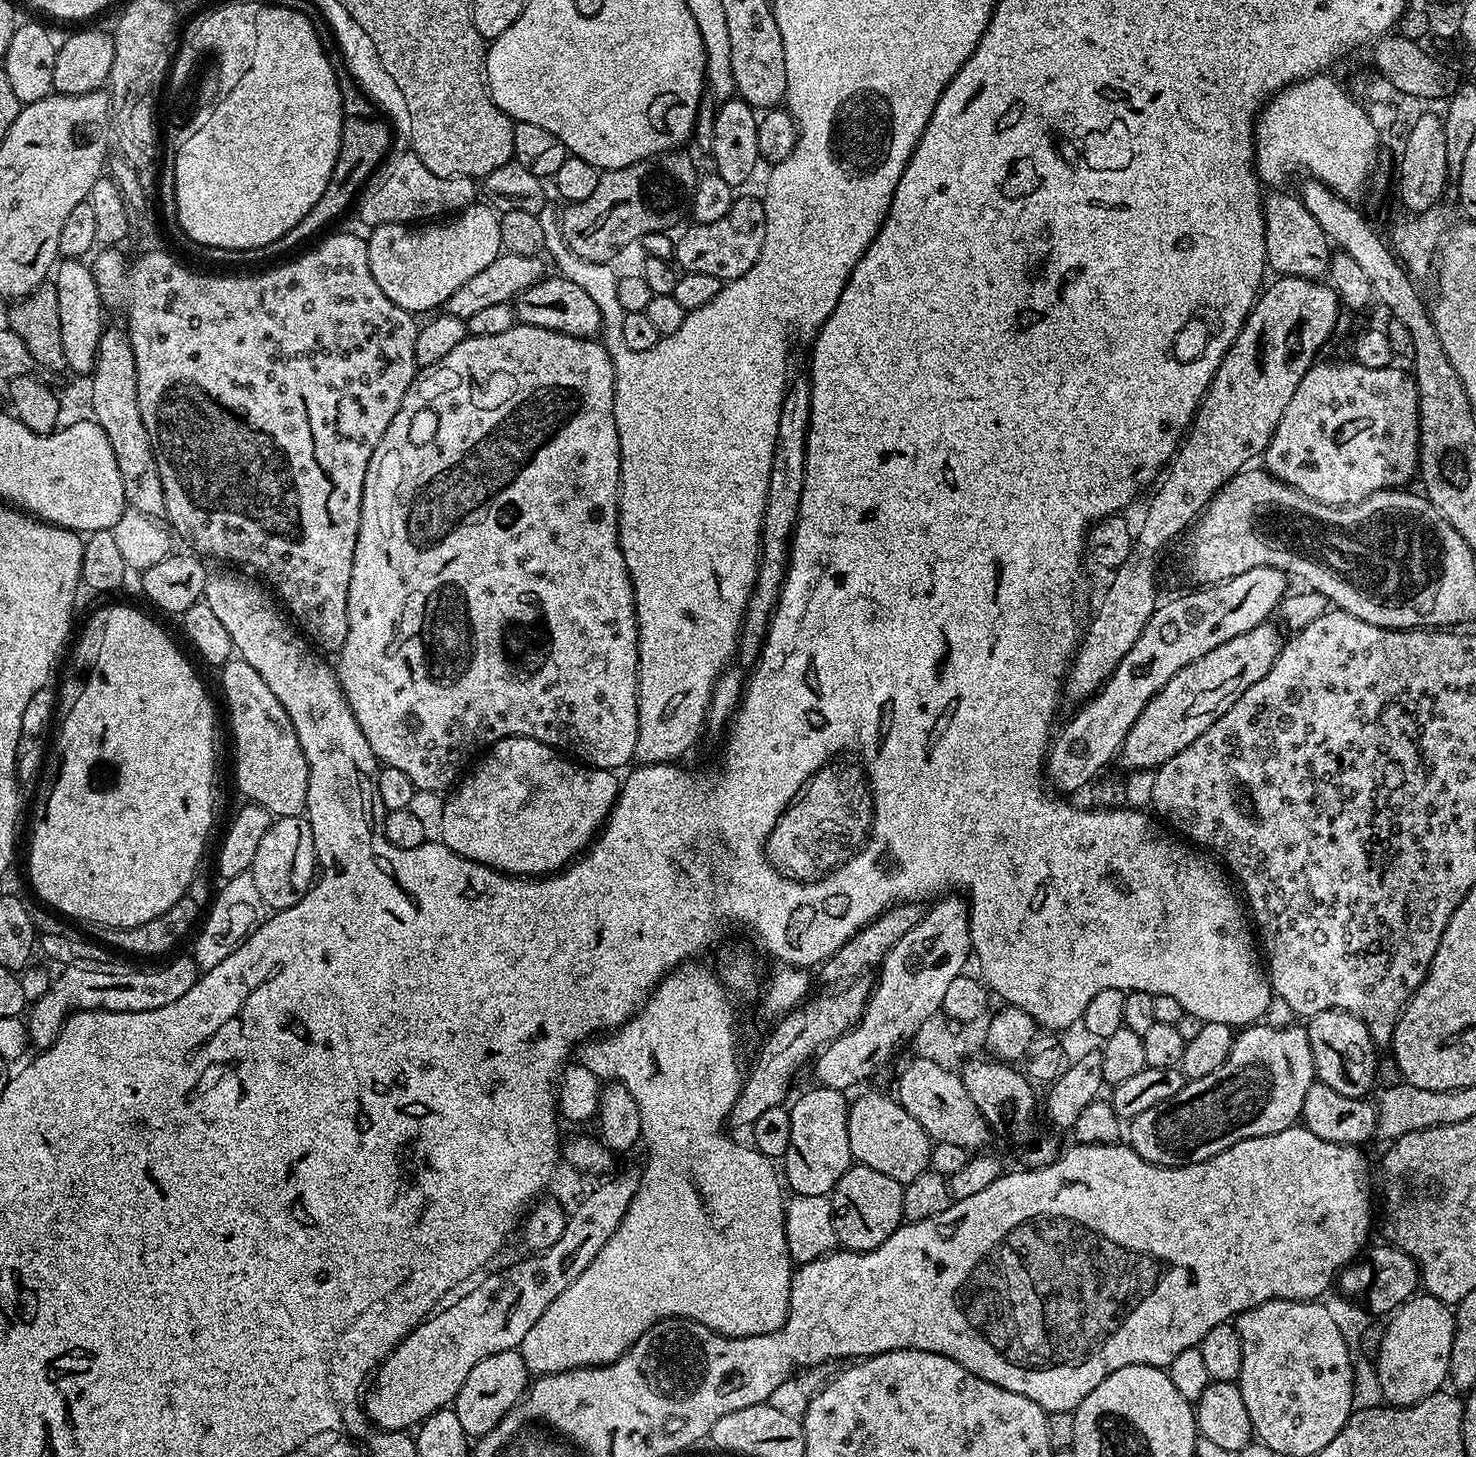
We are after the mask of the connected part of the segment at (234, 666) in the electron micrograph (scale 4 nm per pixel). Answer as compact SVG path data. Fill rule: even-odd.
M233 658L219 672L236 739L236 784L243 799L266 809L274 818L304 816L308 807L308 763L282 702L250 662Z

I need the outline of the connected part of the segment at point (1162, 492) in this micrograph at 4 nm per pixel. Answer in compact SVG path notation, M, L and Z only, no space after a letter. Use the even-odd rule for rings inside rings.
M1277 275L1275 279L1257 295L1238 338L1218 366L1204 396L1199 421L1192 427L1196 440L1178 450L1159 477L1154 492L1160 495L1160 500L1180 500L1176 492L1210 492L1216 495L1232 476L1251 465L1255 456L1256 459L1263 457L1286 406L1290 406L1290 398L1294 398L1294 390L1298 390L1298 382L1302 382L1304 375L1317 363L1319 356L1316 355L1331 338L1342 313L1340 296L1332 285L1323 279L1307 280L1304 276Z

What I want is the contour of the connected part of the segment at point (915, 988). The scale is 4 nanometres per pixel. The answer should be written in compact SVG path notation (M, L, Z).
M942 898L937 902L942 908L934 904L883 958L878 982L873 985L860 1020L820 1048L814 1060L817 1085L848 1090L871 1072L874 1063L884 1061L902 1038L911 1037L923 1020L933 1017L934 1012L918 1005L928 1002L938 1008L943 1004L950 986L959 979L957 969L971 945L963 937L948 932L948 901Z

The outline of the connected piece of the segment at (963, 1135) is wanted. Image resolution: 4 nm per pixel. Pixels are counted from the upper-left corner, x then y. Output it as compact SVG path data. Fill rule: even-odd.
M916 1056L915 1058L912 1058L912 1061L909 1062L908 1065L905 1066L904 1069L900 1072L900 1085L897 1086L895 1095L898 1097L900 1101L900 1105L903 1106L903 1108L911 1112L915 1115L916 1119L919 1120L921 1126L926 1130L926 1134L928 1136L931 1136L933 1141L937 1145L940 1144L949 1144L952 1148L976 1148L972 1150L980 1150L980 1147L983 1146L984 1143L988 1140L988 1124L989 1121L980 1113L980 1108L978 1106L974 1106L974 1102L970 1102L970 1094L966 1094L966 1086L964 1085L963 1079L959 1075L956 1076L954 1073L950 1072L948 1069L943 1068L943 1063L940 1063L937 1059L929 1058L927 1056Z

